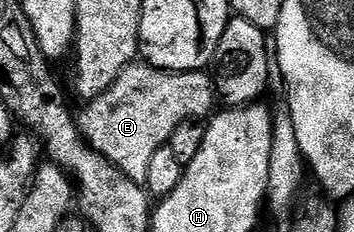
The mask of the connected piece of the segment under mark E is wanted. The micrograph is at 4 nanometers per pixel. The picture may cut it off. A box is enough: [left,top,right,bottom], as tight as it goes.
[81,63,217,183]

